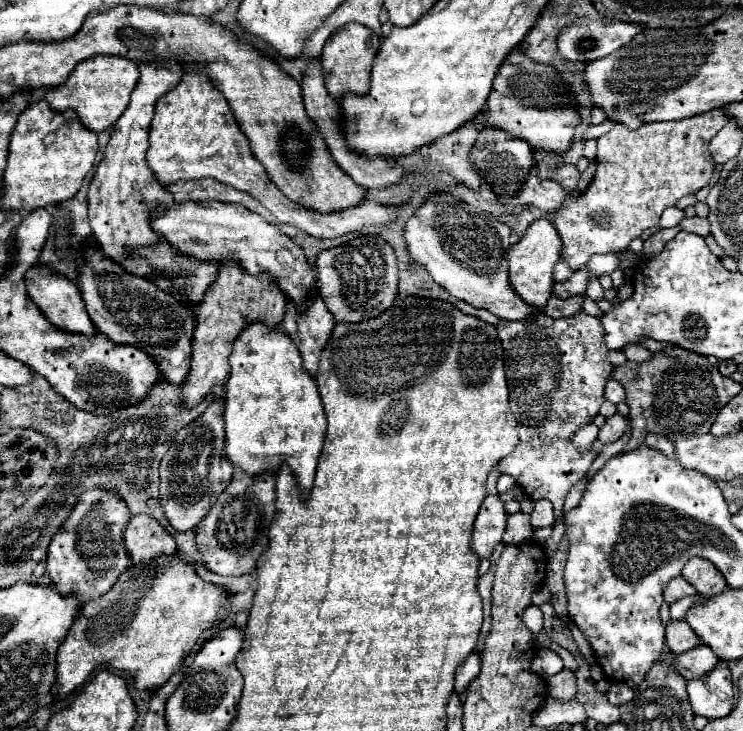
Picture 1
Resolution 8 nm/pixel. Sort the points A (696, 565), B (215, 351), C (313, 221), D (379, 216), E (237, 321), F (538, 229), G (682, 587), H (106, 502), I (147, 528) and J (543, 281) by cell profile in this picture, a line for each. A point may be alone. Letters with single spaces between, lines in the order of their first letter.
A
B E
C D
F J
G
H
I

